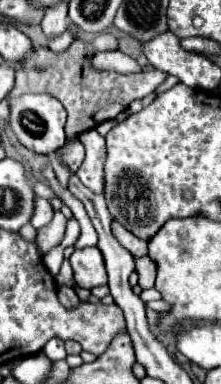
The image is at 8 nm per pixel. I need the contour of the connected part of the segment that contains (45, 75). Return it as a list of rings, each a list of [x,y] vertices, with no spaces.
[[[100,33],[92,43],[84,43],[82,39],[76,39],[66,53],[52,53],[50,49],[38,49],[32,51],[24,61],[24,73],[28,77],[28,87],[32,93],[48,93],[56,97],[64,109],[68,111],[66,121],[66,135],[76,135],[86,129],[92,129],[100,125],[106,119],[114,119],[120,111],[124,111],[134,99],[142,99],[150,95],[158,85],[166,81],[166,73],[158,69],[148,69],[138,75],[120,75],[102,71],[96,73],[90,69],[90,59],[98,51],[110,51],[116,49],[118,43],[110,33]]]

